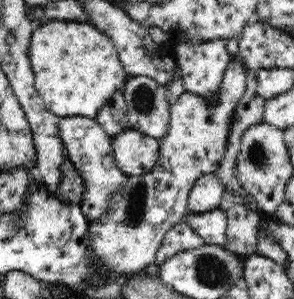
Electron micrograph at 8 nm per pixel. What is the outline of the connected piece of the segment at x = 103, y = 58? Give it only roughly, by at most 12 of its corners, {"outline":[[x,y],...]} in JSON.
{"outline":[[90,23],[33,31],[34,86],[59,117],[96,119],[129,76]]}

